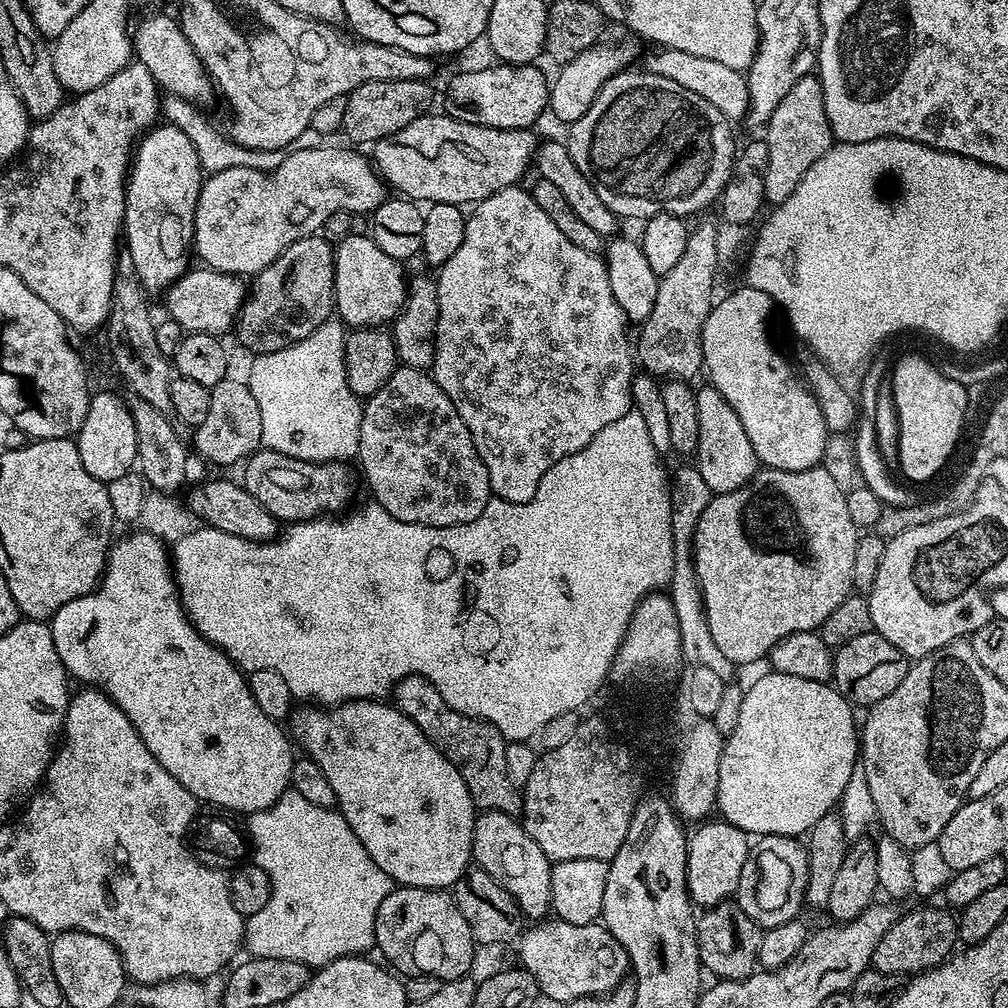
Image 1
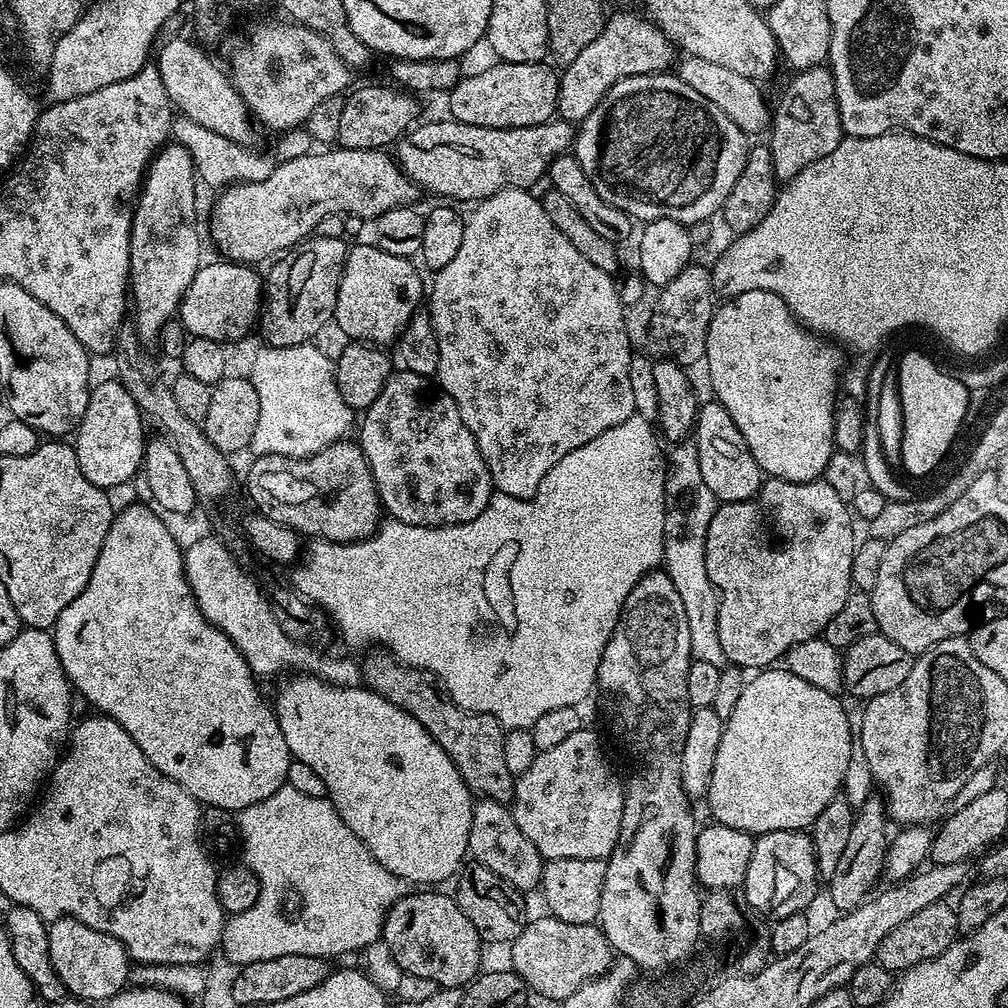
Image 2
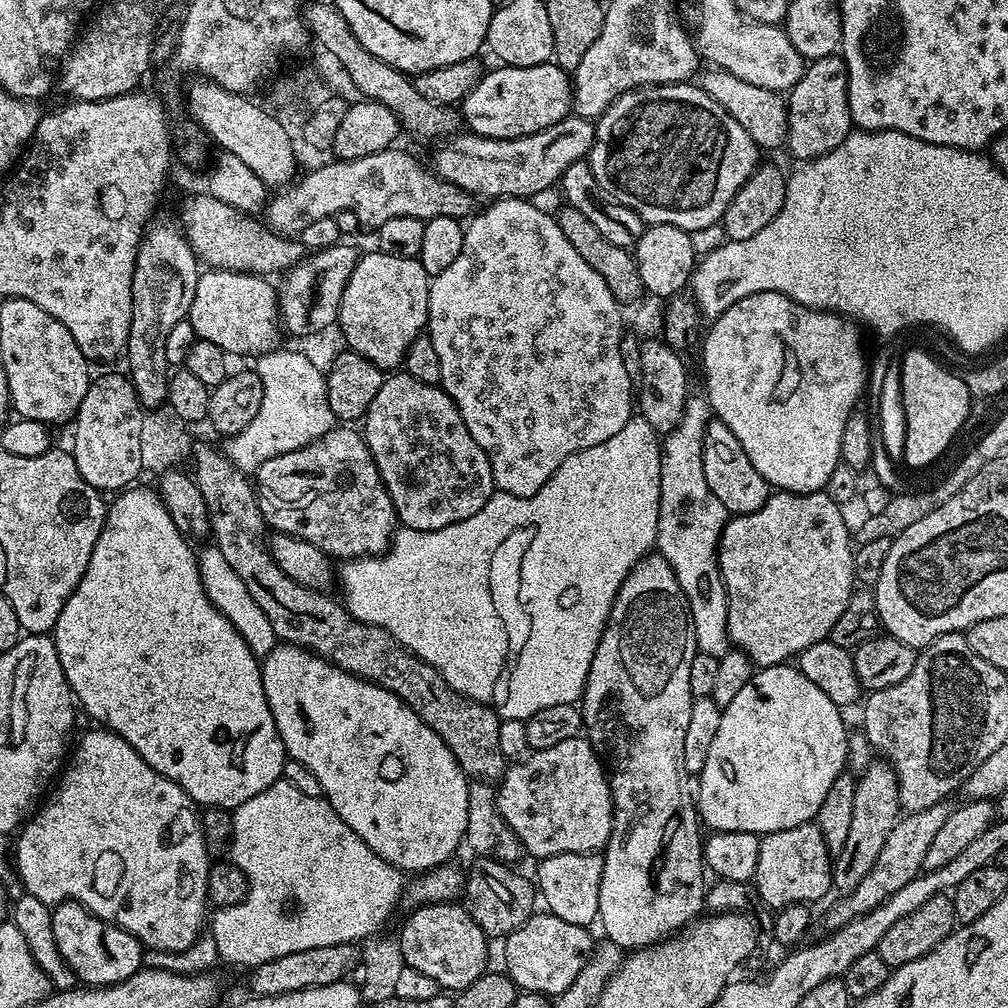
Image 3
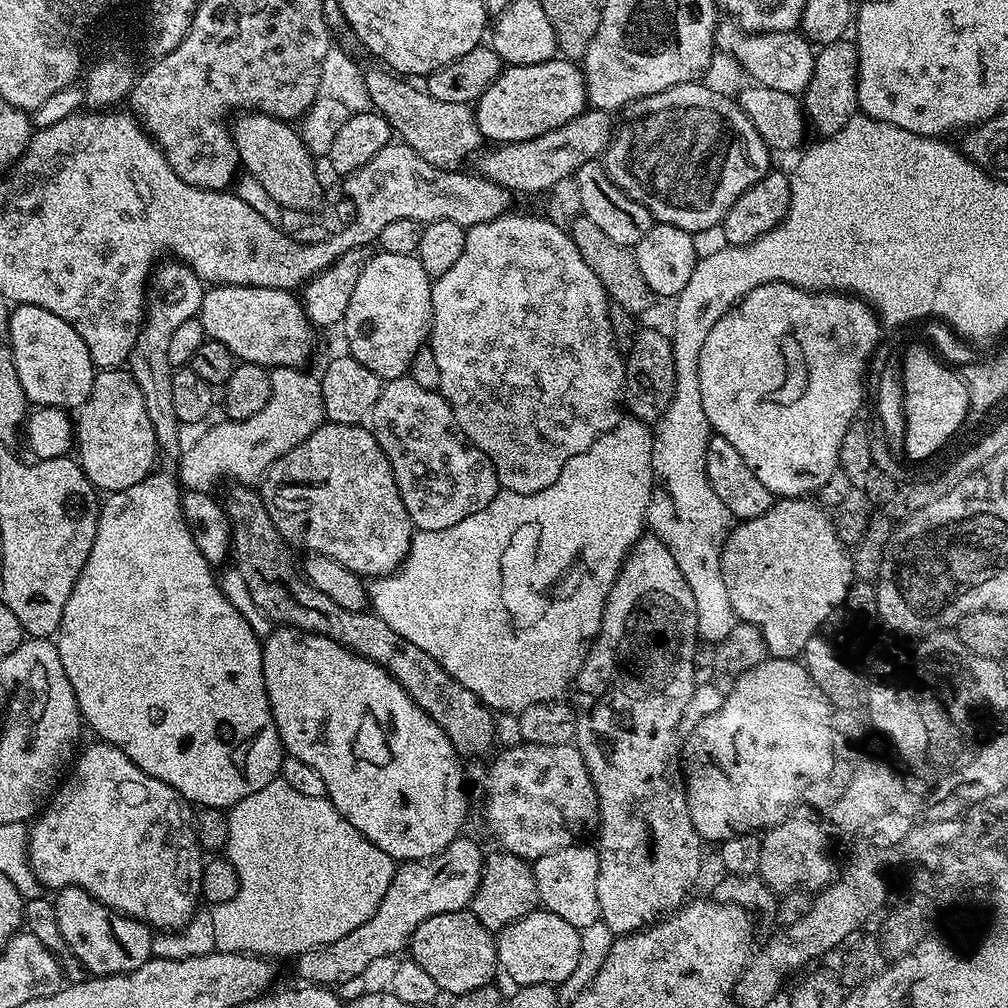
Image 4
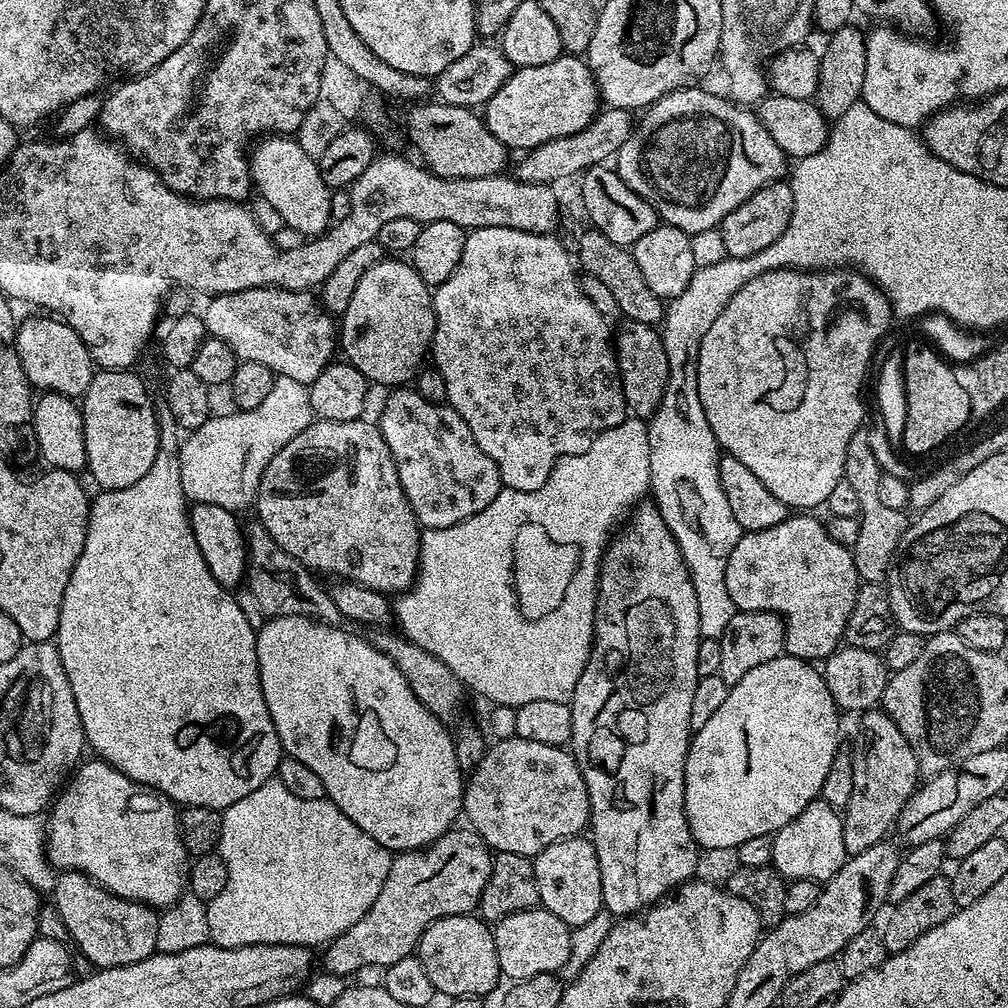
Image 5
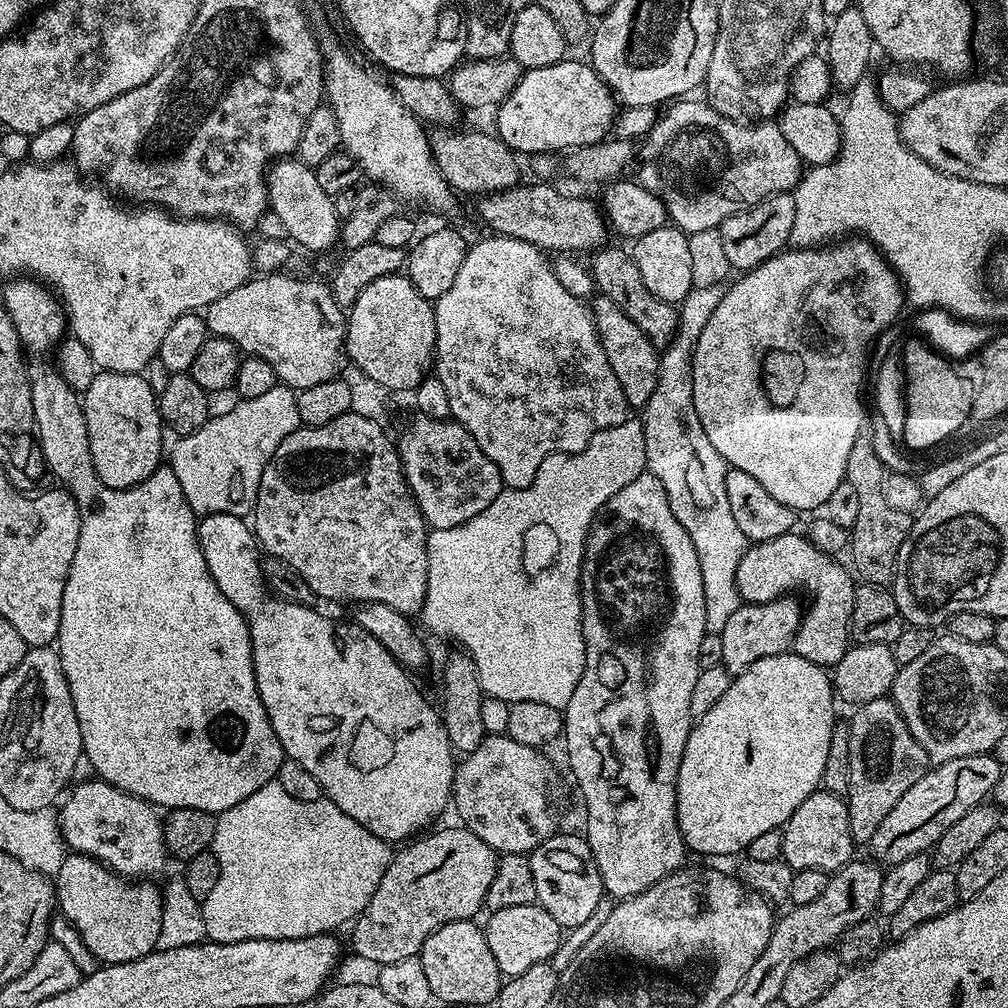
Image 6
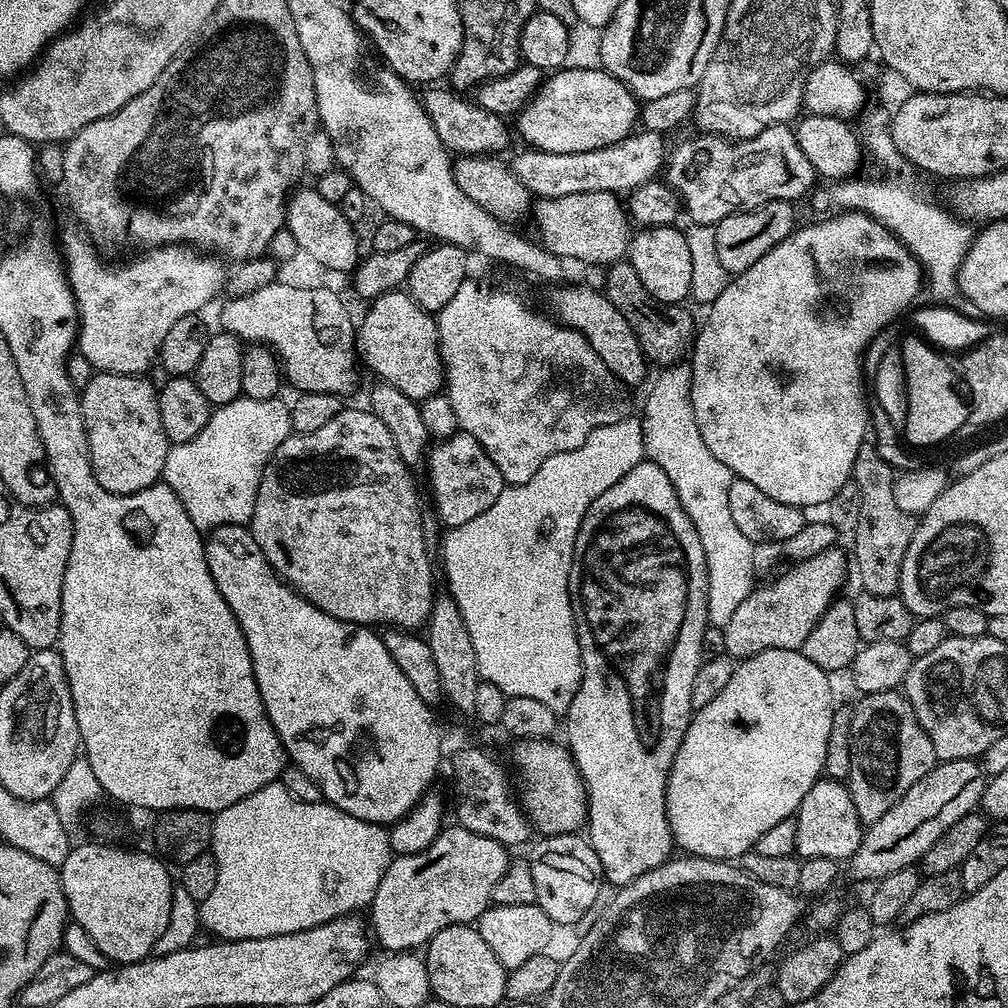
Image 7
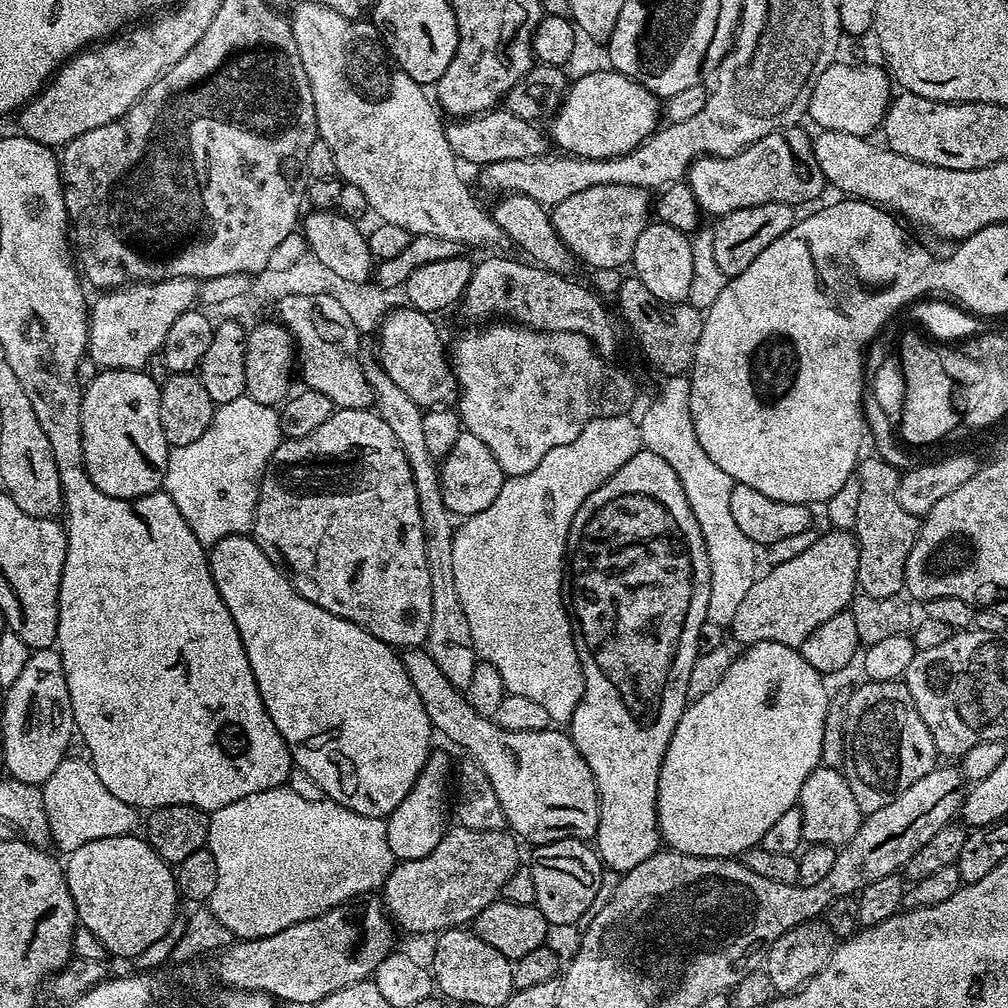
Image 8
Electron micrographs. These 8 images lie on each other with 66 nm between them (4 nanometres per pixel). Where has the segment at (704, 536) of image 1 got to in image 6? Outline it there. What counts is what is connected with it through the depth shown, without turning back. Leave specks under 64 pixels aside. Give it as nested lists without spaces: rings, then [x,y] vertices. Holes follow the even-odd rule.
[[[793,530],[780,538],[749,546],[742,554],[742,562],[738,562],[736,578],[744,582],[751,578],[752,572],[792,572],[793,582],[805,588],[812,601],[803,609],[800,629],[796,632],[791,651],[806,658],[806,662],[814,662],[819,668],[828,670],[847,654],[850,647],[850,618],[854,614],[854,594],[858,584],[847,567],[844,569],[834,557],[827,556],[798,533]]]

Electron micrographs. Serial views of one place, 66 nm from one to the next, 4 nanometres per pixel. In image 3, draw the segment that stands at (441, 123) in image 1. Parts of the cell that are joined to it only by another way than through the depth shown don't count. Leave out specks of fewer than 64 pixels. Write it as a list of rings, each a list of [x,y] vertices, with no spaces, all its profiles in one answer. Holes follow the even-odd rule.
[[[569,114],[566,118],[562,118],[562,122],[554,122],[554,126],[550,126],[546,130],[538,130],[538,134],[526,134],[522,138],[506,138],[505,140],[488,138],[464,130],[459,134],[441,139],[435,145],[435,148],[437,147],[436,153],[433,154],[430,164],[441,179],[446,182],[454,182],[454,186],[478,196],[480,194],[488,196],[487,198],[507,198],[510,196],[536,198],[539,192],[546,191],[551,184],[555,185],[564,177],[566,166],[587,157],[595,137],[595,123],[587,120],[584,116],[575,114]]]

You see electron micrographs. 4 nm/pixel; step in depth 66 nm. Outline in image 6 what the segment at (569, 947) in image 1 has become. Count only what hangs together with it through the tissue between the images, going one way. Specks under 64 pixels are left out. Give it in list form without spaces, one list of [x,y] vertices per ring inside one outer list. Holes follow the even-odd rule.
[[[540,904],[510,906],[491,913],[487,918],[488,924],[483,925],[486,942],[490,942],[490,950],[494,953],[494,962],[498,962],[501,977],[517,976],[530,970],[530,966],[549,963],[553,959],[551,956],[555,957],[561,951],[561,926],[554,922],[550,914],[546,914]]]

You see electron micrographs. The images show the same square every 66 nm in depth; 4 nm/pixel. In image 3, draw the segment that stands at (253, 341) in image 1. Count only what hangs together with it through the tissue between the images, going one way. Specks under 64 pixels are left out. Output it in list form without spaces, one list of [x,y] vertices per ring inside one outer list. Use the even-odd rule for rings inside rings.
[[[341,242],[305,255],[303,260],[288,269],[283,277],[284,285],[281,283],[278,288],[283,327],[287,331],[289,328],[296,336],[312,336],[331,324],[333,327],[340,319],[346,282],[350,282],[350,274],[354,274],[354,266],[360,258],[361,253],[356,252],[352,242]]]

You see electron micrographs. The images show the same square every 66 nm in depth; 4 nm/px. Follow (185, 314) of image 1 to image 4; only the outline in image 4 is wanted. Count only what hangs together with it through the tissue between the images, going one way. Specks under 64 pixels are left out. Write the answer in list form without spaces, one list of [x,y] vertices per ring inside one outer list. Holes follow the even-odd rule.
[[[217,284],[209,287],[202,298],[198,319],[204,327],[205,337],[222,342],[236,357],[246,364],[260,364],[269,370],[273,368],[300,368],[308,360],[308,351],[312,348],[313,325],[309,324],[304,305],[296,300],[287,288],[259,288],[258,286],[230,286]]]

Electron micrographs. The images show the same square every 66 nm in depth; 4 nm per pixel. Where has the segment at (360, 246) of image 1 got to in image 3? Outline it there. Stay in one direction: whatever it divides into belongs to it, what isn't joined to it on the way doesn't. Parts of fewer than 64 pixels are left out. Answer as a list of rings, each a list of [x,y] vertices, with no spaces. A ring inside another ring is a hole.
[[[379,250],[364,252],[360,261],[354,266],[354,274],[350,274],[350,282],[346,282],[346,290],[342,294],[338,329],[351,351],[370,358],[379,368],[396,370],[403,365],[406,350],[428,327],[428,285],[430,277],[422,262],[414,256],[402,258],[394,254],[386,254]]]

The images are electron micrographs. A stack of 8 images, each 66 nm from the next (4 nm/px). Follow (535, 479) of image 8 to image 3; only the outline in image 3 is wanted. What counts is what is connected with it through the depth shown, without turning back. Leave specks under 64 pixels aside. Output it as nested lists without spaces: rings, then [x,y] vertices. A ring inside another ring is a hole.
[[[639,414],[633,415],[626,426],[622,426],[622,430],[614,434],[614,438],[606,438],[606,442],[598,442],[598,446],[578,450],[578,454],[570,454],[570,458],[566,458],[566,462],[562,462],[562,466],[554,470],[554,474],[546,482],[546,486],[538,490],[538,494],[530,498],[518,498],[514,494],[493,491],[486,506],[482,506],[478,514],[473,514],[462,522],[451,524],[442,530],[401,527],[393,535],[392,547],[388,551],[343,561],[338,568],[338,584],[344,587],[342,603],[354,619],[384,628],[402,647],[409,648],[415,656],[437,668],[455,692],[469,696],[480,704],[487,704],[501,720],[526,722],[531,716],[538,714],[538,710],[546,710],[546,706],[576,704],[583,697],[586,678],[590,674],[590,662],[594,662],[594,650],[598,650],[598,642],[602,638],[622,582],[628,577],[632,567],[656,548],[660,517],[661,451],[661,437],[650,426],[650,422],[646,422]]]

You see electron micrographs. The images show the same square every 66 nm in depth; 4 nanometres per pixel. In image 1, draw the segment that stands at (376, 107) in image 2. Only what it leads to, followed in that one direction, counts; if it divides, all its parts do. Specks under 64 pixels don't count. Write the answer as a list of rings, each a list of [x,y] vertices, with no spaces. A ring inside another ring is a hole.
[[[426,80],[366,82],[362,86],[358,86],[347,95],[343,135],[348,135],[353,140],[353,145],[365,144],[365,146],[371,146],[377,140],[402,130],[402,126],[410,126],[410,122],[414,122],[414,118],[427,116],[433,111],[432,86]]]

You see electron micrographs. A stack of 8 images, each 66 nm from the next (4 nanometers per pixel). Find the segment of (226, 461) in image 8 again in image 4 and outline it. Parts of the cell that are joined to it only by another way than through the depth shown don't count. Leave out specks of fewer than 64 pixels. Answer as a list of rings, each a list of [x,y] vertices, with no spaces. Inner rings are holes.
[[[273,368],[271,369],[270,375],[272,377],[272,393],[270,394],[270,402],[266,402],[266,406],[262,406],[262,410],[258,410],[258,414],[254,414],[254,418],[246,418],[245,420],[229,420],[227,418],[221,419],[221,424],[216,424],[213,428],[208,428],[192,445],[183,449],[182,455],[178,461],[178,480],[185,489],[194,492],[206,492],[209,491],[210,485],[208,480],[216,480],[219,476],[229,476],[229,481],[238,484],[251,485],[253,483],[252,476],[255,478],[263,477],[264,473],[268,471],[268,467],[279,457],[285,456],[290,450],[294,450],[294,446],[298,446],[305,440],[308,435],[314,431],[315,428],[320,427],[321,424],[325,423],[326,417],[324,415],[324,407],[322,406],[322,390],[320,389],[320,381],[315,375],[311,376],[310,373],[304,372],[308,370],[301,370],[300,368]]]

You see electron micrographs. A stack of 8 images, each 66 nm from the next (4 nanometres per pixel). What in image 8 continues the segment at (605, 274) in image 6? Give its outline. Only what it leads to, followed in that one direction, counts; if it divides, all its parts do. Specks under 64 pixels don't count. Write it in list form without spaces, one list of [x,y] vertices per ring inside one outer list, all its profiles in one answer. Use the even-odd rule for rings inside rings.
[[[628,274],[621,282],[616,300],[620,303],[620,312],[624,315],[629,330],[636,335],[645,358],[661,372],[661,377],[685,375],[694,362],[698,338],[702,338],[704,312],[687,302],[671,304],[662,302],[662,298],[654,298],[654,294],[650,294],[650,290],[642,286],[635,274]]]

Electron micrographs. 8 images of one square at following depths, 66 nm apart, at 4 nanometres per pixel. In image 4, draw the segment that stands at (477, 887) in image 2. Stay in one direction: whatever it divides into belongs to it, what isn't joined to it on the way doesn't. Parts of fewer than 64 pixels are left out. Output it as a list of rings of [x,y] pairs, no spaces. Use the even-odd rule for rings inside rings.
[[[503,850],[488,852],[482,866],[482,878],[478,882],[478,890],[474,894],[470,911],[486,930],[499,934],[503,928],[518,922],[518,918],[526,918],[526,914],[537,911],[541,907],[538,894],[538,882],[534,882],[532,864]]]

